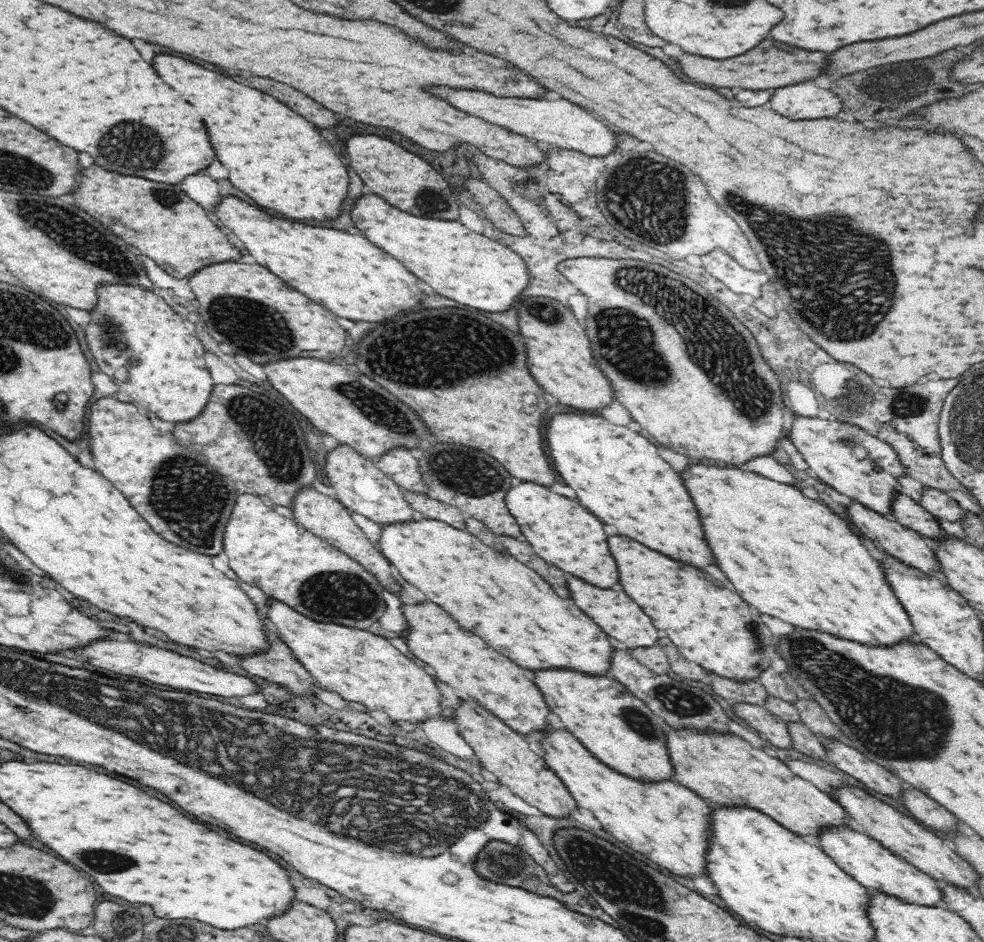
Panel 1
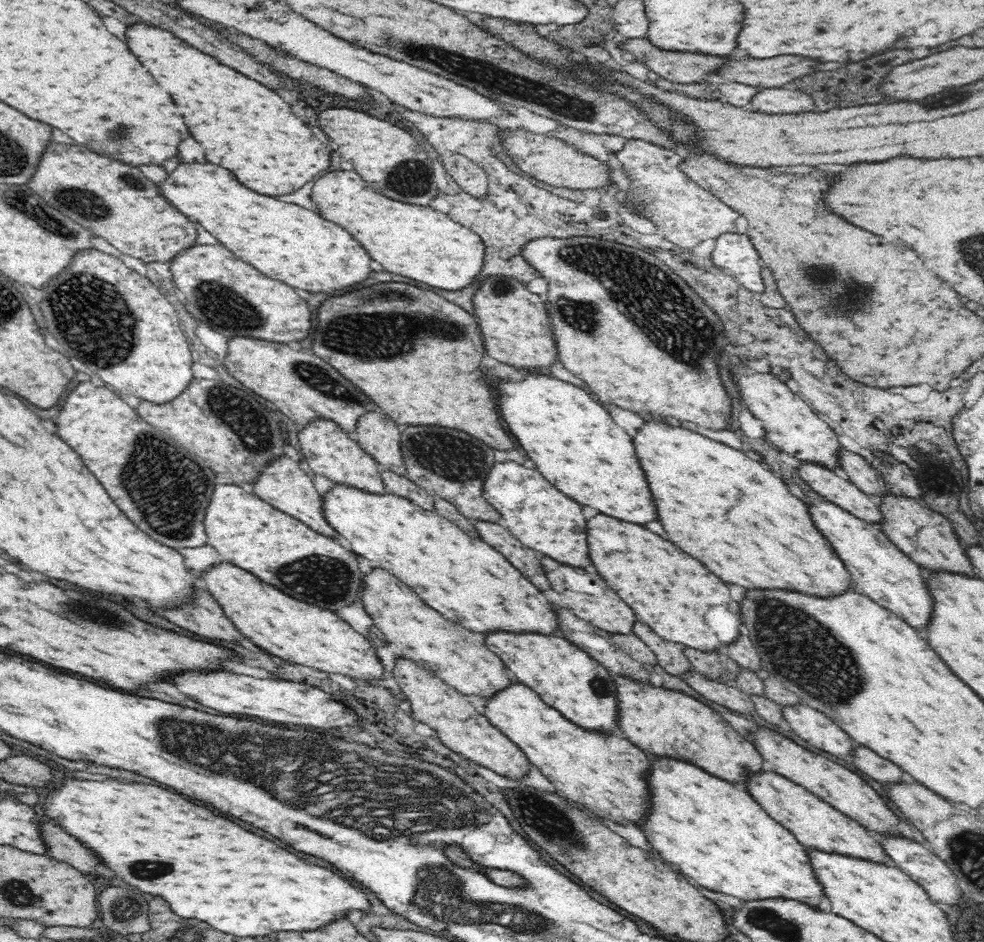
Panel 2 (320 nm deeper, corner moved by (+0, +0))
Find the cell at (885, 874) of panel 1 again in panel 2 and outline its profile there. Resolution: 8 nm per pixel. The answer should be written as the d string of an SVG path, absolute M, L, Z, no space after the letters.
M764 771L762 774L751 777L744 788L763 806L770 817L791 830L792 834L807 849L813 852L856 858L877 865L896 867L896 863L887 854L879 837L786 777L774 771Z

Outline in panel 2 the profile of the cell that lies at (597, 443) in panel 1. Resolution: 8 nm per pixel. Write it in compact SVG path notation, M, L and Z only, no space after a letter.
M526 371L520 382L500 384L500 408L512 434L520 440L528 452L527 456L536 464L535 468L566 496L584 506L596 508L599 514L622 522L640 526L658 522L660 516L656 510L656 500L650 490L646 471L640 463L633 437L616 423L609 410L592 397L588 389L576 387L550 375L527 374Z

